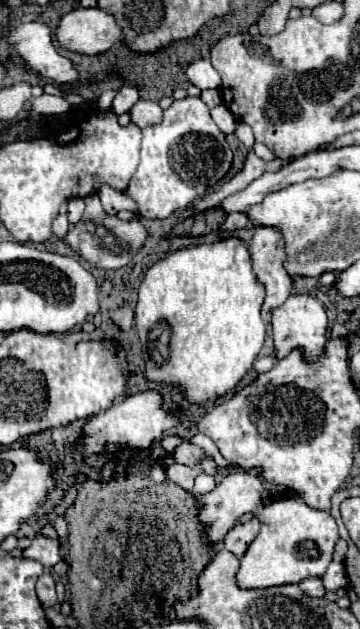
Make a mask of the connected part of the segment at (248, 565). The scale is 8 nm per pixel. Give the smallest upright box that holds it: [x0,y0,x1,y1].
[237,498,339,590]

